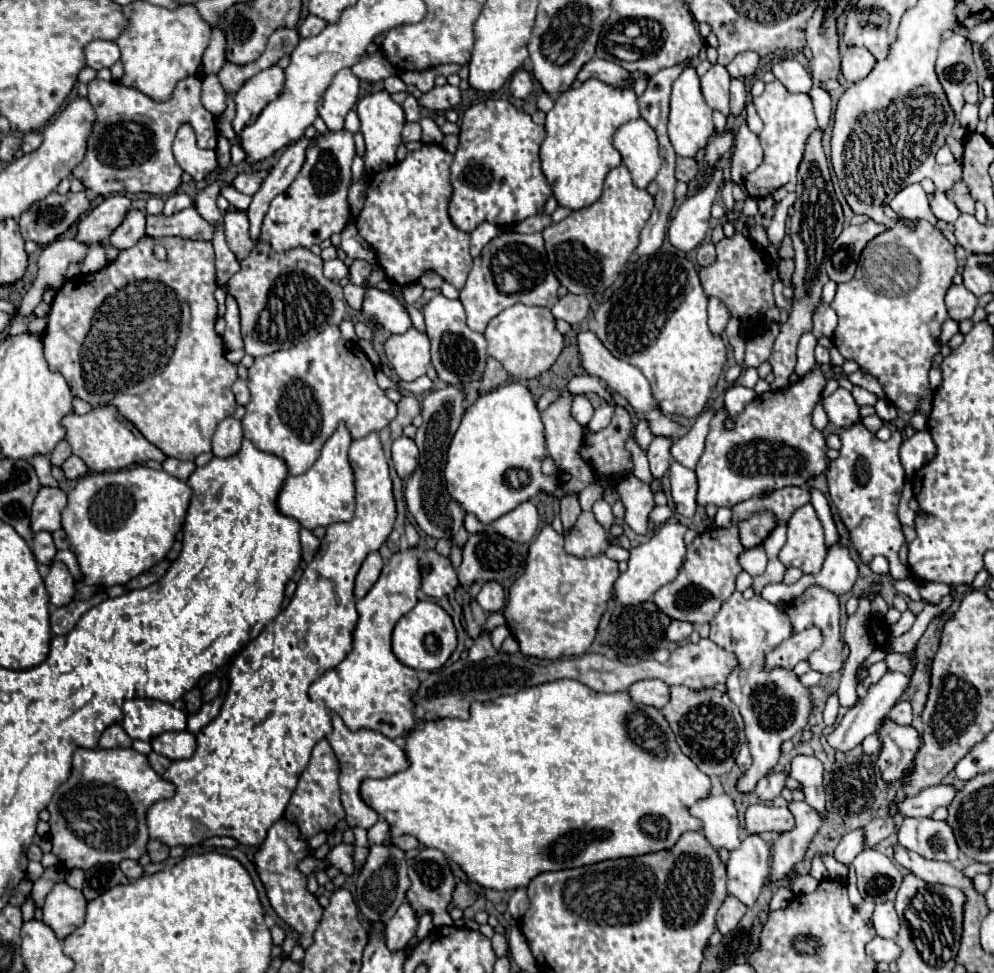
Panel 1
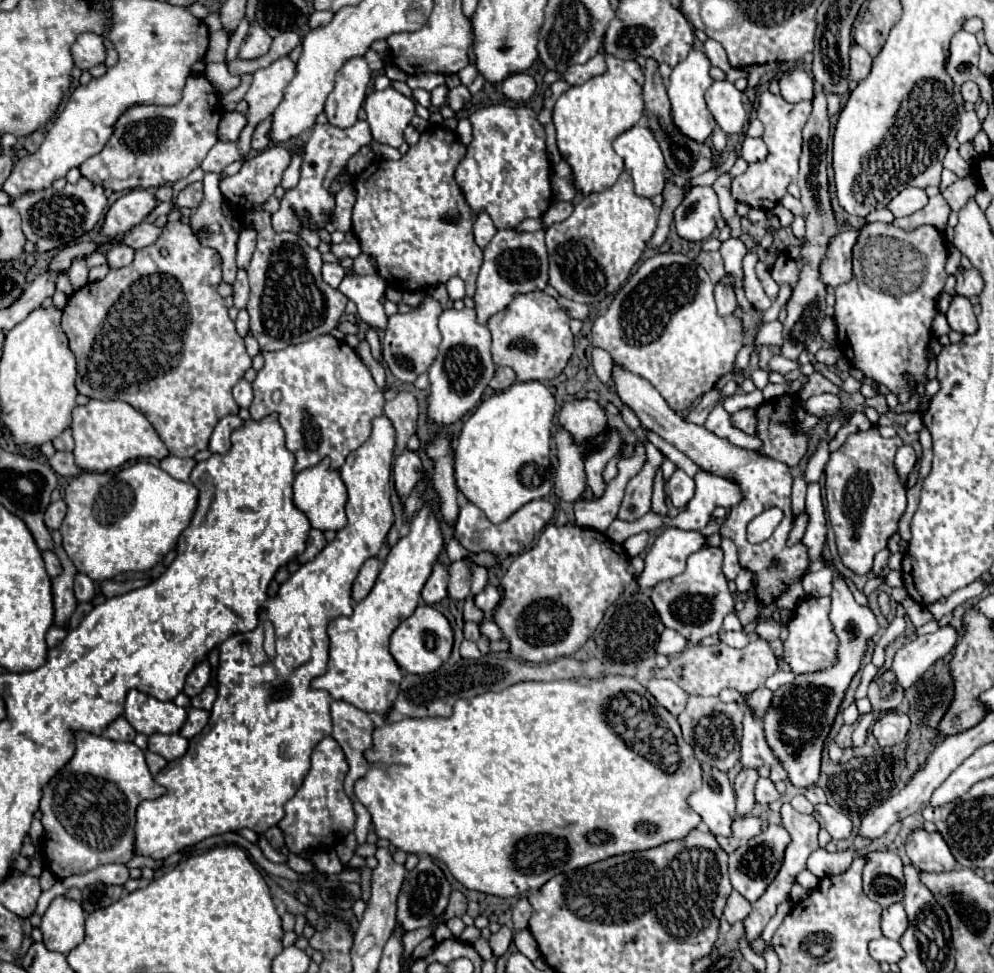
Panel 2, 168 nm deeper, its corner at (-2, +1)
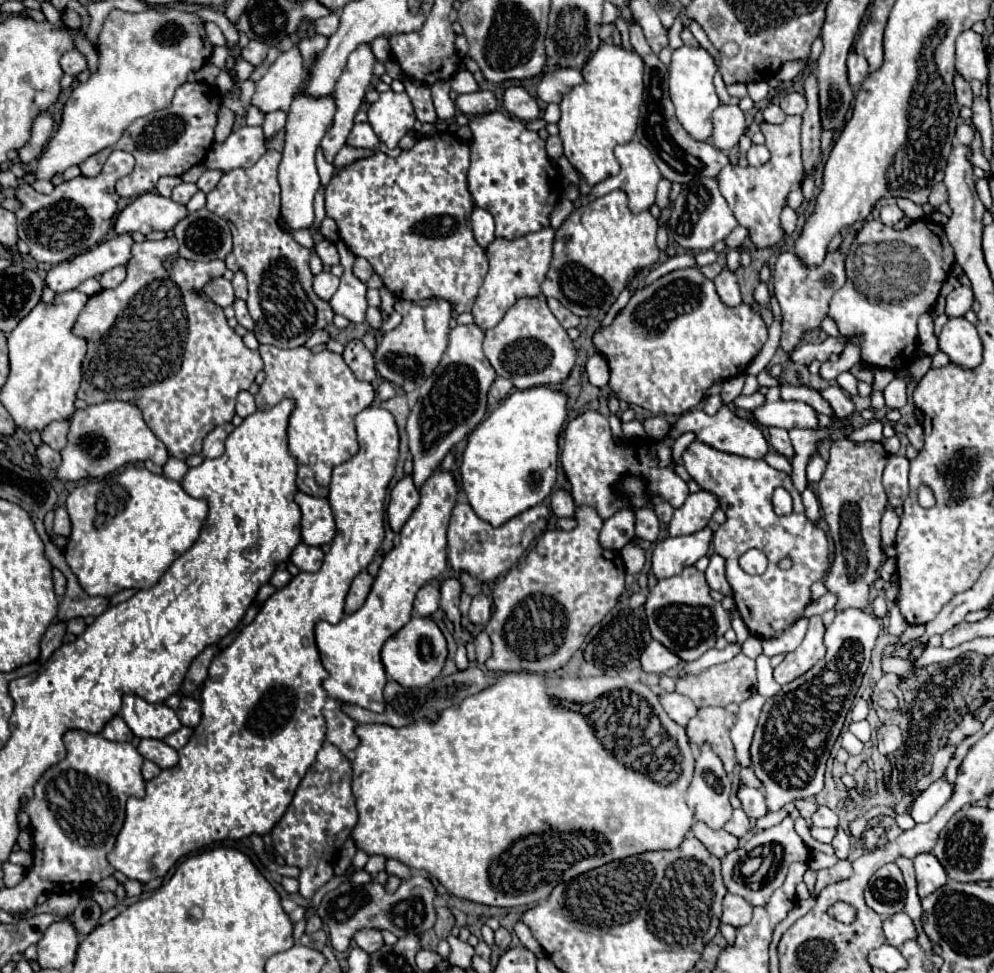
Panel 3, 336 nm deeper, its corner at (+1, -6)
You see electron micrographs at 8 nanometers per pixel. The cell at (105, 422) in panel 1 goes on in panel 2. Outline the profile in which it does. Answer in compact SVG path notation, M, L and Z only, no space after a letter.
M90 400L86 406L76 406L72 412L72 432L74 432L74 458L76 466L88 472L108 472L120 468L128 460L136 458L156 458L162 460L170 452L156 434L154 426L122 400Z

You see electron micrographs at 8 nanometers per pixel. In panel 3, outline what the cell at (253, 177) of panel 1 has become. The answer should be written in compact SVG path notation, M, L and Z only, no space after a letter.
M267 151L253 167L249 169L233 169L221 177L217 187L207 195L207 209L215 215L223 217L233 233L233 251L227 255L225 263L229 269L243 269L249 283L249 297L247 297L247 309L249 315L255 321L255 337L259 343L269 343L279 349L295 349L299 345L305 345L305 341L319 329L325 329L329 323L333 323L333 309L327 301L315 295L313 291L313 273L309 269L309 249L301 247L279 223L279 181L277 181L277 169L279 169L281 153Z

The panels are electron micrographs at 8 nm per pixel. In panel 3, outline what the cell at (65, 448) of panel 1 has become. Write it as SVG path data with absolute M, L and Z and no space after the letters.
M53 421L41 431L41 439L51 449L61 451L67 445L67 431L69 431L69 421Z

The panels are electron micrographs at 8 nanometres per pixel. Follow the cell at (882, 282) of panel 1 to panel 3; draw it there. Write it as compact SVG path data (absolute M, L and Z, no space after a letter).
M881 219L863 223L861 231L857 233L847 251L847 283L833 295L829 303L829 315L835 319L839 333L861 347L861 361L865 365L899 371L915 361L917 319L933 309L953 261L953 249L945 237L943 227L929 219L917 219L903 231L893 231L891 227L883 225Z

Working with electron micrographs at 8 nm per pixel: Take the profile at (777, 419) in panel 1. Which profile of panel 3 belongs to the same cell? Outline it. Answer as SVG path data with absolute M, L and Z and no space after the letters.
M699 489L697 493L691 493L683 503L683 507L675 509L673 519L669 523L670 536L691 535L705 529L717 507L719 501L715 493L707 489Z

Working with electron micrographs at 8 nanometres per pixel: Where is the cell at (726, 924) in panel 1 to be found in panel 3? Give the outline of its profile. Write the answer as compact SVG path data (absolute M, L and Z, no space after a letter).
M727 893L723 899L721 923L729 923L733 927L743 927L751 921L751 911L753 911L751 905L743 897Z

